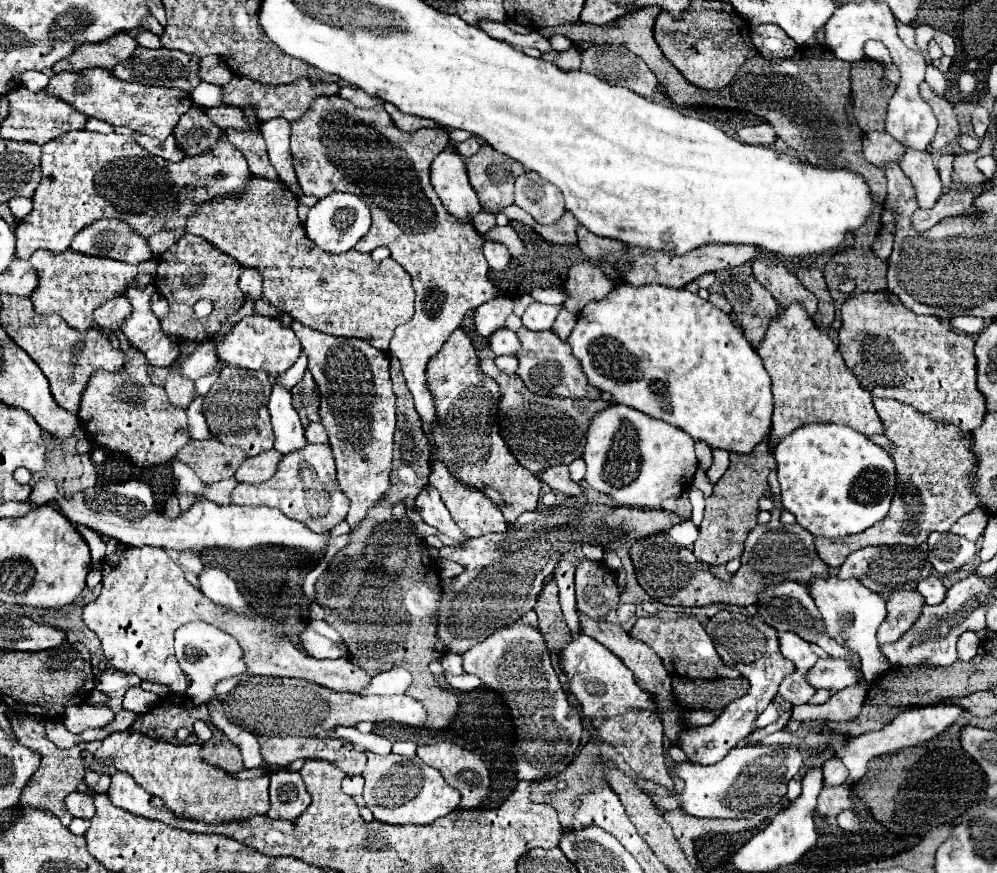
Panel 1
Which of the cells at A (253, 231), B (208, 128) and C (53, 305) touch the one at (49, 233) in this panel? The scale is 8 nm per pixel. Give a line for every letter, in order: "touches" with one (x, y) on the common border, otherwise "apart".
A: touches (217, 198)
B: touches (207, 152)
C: touches (48, 250)

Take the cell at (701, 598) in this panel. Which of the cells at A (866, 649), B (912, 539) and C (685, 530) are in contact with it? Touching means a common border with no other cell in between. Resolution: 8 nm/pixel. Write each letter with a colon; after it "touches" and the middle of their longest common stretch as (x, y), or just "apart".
A: touches (819, 576)
B: touches (819, 554)
C: touches (675, 542)

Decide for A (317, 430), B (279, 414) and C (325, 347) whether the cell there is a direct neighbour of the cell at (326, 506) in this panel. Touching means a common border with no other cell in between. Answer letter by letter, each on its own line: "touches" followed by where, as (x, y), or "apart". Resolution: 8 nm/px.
A: touches (316, 443)
B: touches (295, 450)
C: touches (338, 481)

